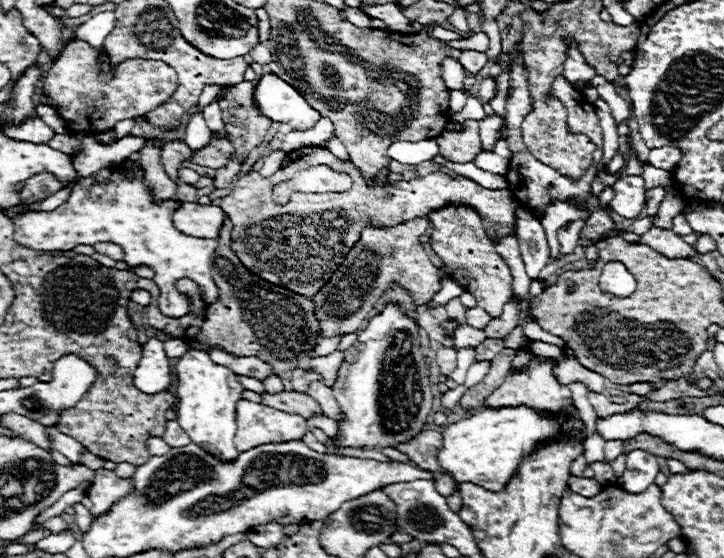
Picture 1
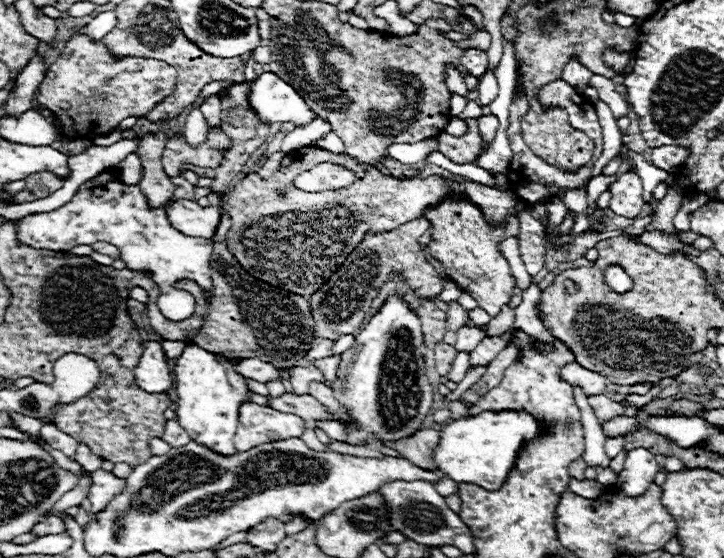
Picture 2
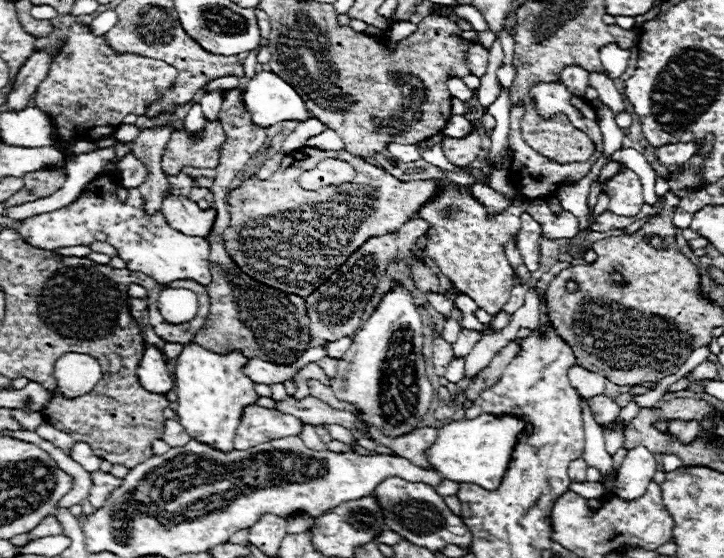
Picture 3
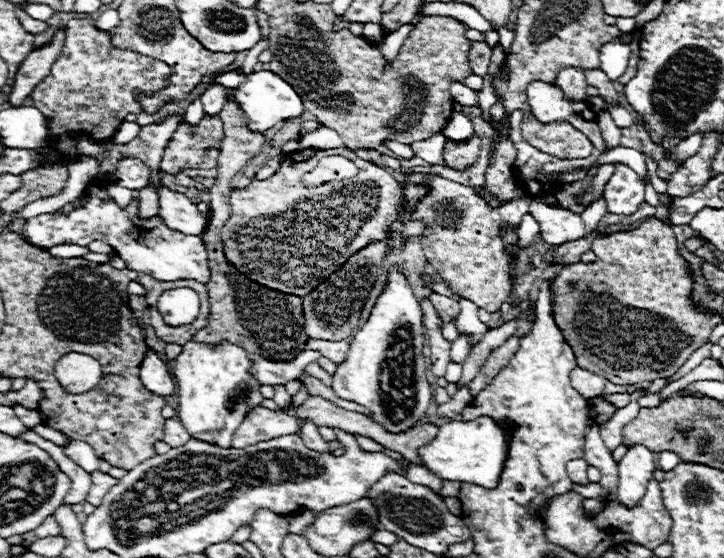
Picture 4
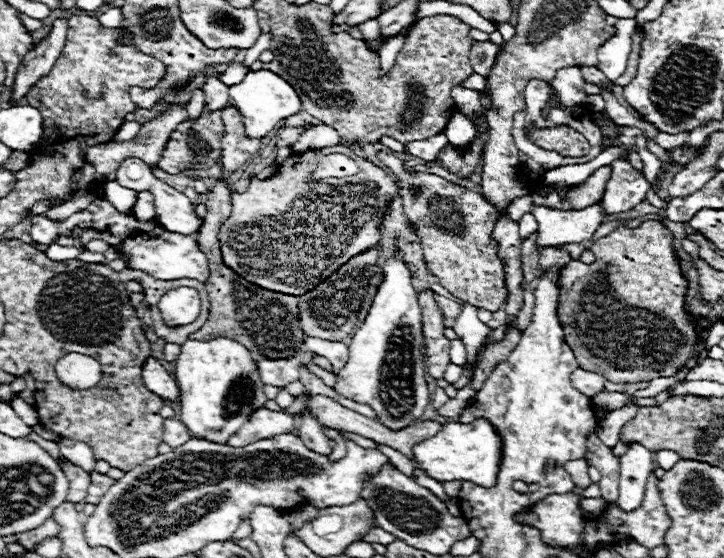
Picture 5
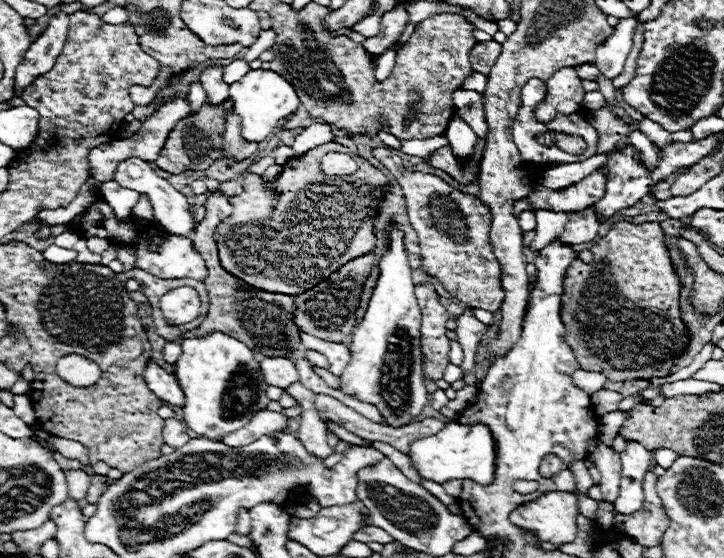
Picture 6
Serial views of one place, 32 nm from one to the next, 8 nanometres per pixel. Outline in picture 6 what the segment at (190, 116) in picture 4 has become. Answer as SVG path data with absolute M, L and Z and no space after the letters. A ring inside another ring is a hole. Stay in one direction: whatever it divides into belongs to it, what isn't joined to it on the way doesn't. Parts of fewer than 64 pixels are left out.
M192 82L192 84L190 84L190 90L188 90L188 100L190 100L190 104L192 104L192 112L202 106L204 98L206 98L206 92L204 92L202 84L200 84L200 82Z

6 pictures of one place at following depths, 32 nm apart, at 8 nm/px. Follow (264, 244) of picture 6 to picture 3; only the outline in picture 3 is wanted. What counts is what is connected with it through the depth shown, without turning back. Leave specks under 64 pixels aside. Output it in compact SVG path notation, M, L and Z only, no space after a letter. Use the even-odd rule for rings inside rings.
M294 150L292 160L282 162L268 180L250 176L244 186L230 192L230 226L224 230L222 238L228 256L232 256L244 274L276 290L308 296L368 238L394 232L406 220L414 218L420 204L436 190L434 180L400 182L386 170L348 154L346 150L342 150L340 156L354 164L358 172L354 182L320 190L300 188L300 174L330 156L330 150Z

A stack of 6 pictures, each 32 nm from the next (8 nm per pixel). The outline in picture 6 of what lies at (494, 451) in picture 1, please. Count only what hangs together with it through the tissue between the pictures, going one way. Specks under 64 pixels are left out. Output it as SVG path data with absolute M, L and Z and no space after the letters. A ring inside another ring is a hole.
M450 422L440 434L414 440L408 450L408 458L414 470L432 482L444 484L454 478L470 478L480 484L490 484L494 476L494 440L486 426L462 426Z

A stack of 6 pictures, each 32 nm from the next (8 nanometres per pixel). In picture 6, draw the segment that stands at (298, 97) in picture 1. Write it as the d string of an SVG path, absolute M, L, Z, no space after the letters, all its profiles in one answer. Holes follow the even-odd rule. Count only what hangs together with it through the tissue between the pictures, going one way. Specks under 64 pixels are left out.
M250 70L242 80L230 84L230 98L234 98L236 114L240 114L242 124L242 138L246 142L264 142L272 136L278 120L292 114L300 100L290 82L286 82L278 72L272 70Z

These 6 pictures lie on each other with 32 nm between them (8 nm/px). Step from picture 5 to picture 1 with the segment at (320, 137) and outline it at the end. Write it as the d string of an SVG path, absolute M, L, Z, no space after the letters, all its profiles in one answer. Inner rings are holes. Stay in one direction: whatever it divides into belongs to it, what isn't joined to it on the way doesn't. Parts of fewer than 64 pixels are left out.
M332 136L332 138L328 138L328 142L324 144L324 148L328 148L334 156L338 156L340 160L344 160L344 158L348 158L348 154L346 154L346 148L344 148L344 144L336 138L336 136Z

